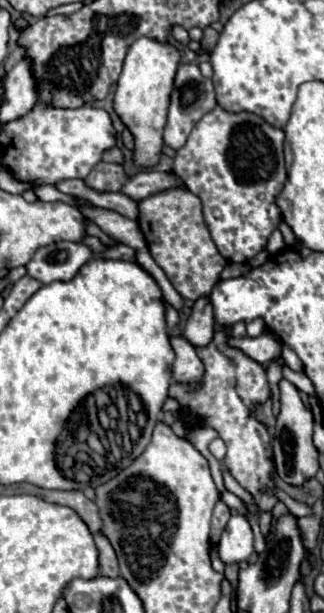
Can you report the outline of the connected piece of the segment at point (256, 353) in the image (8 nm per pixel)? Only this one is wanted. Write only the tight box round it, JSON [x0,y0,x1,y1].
[230,333,282,365]

